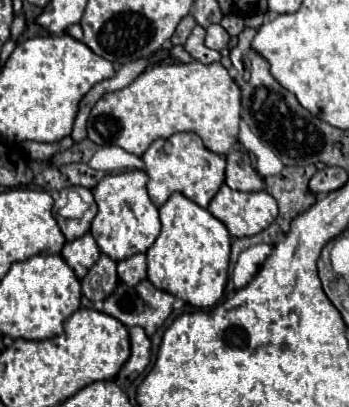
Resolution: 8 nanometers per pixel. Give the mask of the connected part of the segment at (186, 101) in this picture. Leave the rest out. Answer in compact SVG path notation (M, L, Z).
M190 61L156 65L138 75L128 87L106 93L92 107L88 139L96 145L118 145L128 153L142 155L160 137L170 137L176 131L192 131L200 135L208 151L226 155L238 141L240 99L240 87L220 63L204 65Z

